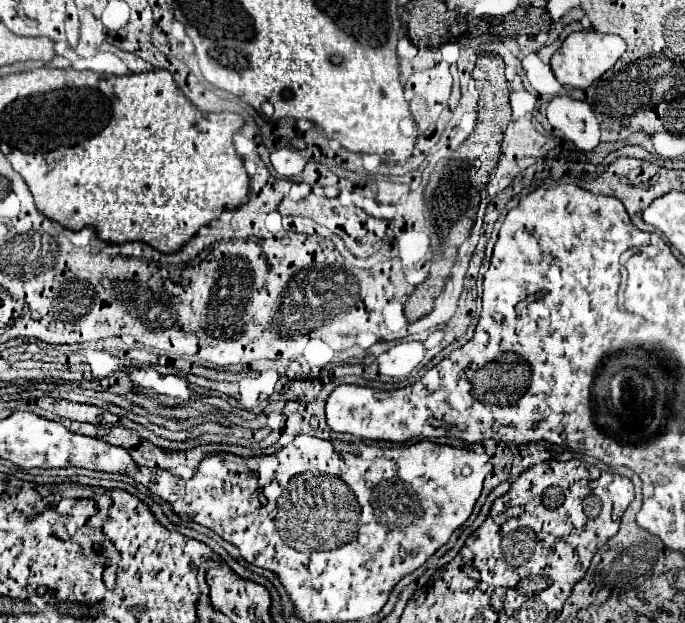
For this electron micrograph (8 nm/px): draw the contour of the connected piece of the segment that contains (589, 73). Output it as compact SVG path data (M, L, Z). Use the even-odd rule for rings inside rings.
M591 29L591 31L575 31L563 41L563 45L551 57L551 69L553 69L557 81L563 87L585 89L619 61L619 57L625 53L625 47L627 45L619 35L599 33L595 29Z

